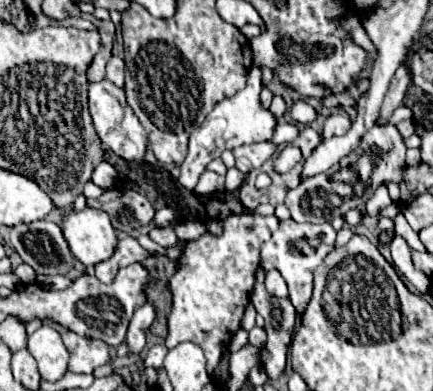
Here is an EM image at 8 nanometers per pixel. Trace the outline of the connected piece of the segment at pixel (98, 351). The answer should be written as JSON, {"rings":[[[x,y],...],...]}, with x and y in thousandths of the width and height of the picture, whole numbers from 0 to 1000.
{"rings":[[[148,849],[143,870],[162,900],[157,946],[176,957],[212,957],[222,936],[254,926],[254,885],[236,870],[189,864],[176,849]]]}

